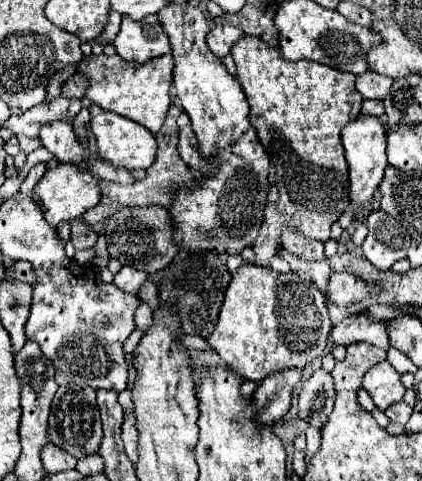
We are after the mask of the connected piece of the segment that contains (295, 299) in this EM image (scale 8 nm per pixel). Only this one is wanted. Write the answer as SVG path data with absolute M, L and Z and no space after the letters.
M241 265L231 277L219 311L219 323L207 339L229 369L249 381L263 381L285 367L305 367L327 351L331 319L325 295L291 273L277 273L269 267Z

